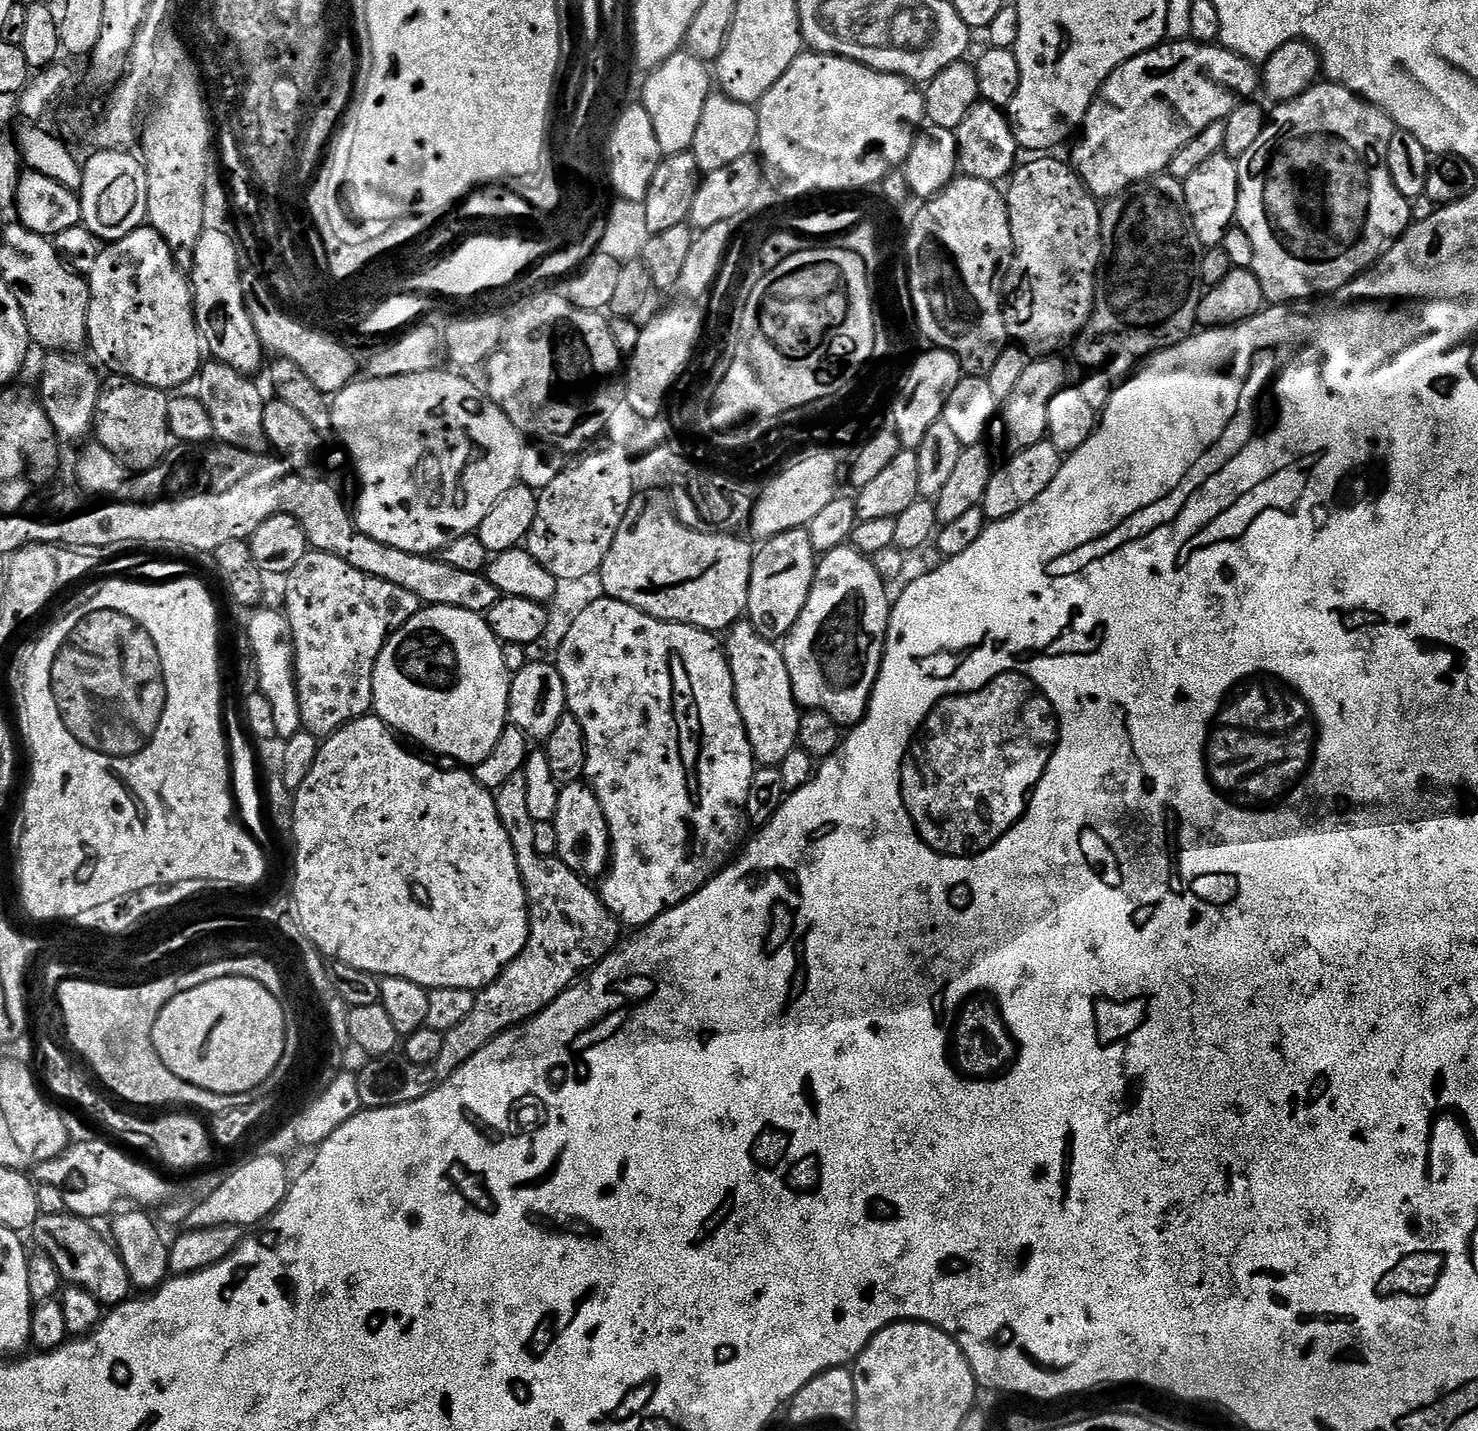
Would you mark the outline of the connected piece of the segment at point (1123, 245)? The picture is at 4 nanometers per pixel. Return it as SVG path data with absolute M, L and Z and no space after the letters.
M1167 174L1151 176L1103 205L1102 278L1096 282L1092 317L1074 341L1076 356L1088 370L1103 370L1120 378L1154 353L1193 335L1202 285L1198 252L1192 248L1200 247L1190 222L1183 180Z

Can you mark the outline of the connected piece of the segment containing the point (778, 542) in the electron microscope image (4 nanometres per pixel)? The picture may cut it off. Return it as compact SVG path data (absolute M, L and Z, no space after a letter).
M795 528L763 541L764 548L755 553L750 574L747 619L762 638L780 642L791 632L794 622L810 598L812 583L816 577L818 554L812 549L807 528Z

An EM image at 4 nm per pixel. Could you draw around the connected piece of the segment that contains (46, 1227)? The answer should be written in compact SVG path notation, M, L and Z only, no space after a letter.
M67 1211L53 1216L40 1215L34 1222L30 1239L40 1247L37 1249L43 1255L51 1258L54 1266L58 1266L58 1274L65 1285L78 1286L94 1294L101 1306L125 1304L134 1292L126 1262L122 1262L115 1243L96 1227L93 1221L83 1220Z

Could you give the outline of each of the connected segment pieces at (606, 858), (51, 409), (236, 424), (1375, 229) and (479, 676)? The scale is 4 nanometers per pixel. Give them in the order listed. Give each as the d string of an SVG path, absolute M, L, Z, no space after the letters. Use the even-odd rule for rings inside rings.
M577 782L561 787L558 794L558 810L554 821L558 830L556 856L570 870L579 876L593 878L603 877L610 867L610 841L608 823L602 814L602 806L587 783Z
M54 352L43 357L44 369L40 372L38 399L44 413L50 418L57 437L64 440L87 441L93 435L96 422L96 407L102 391L102 380L81 357L76 354ZM87 436L89 436L87 438Z
M209 359L198 373L198 399L202 406L206 406L206 414L210 414L212 434L219 443L264 454L270 448L264 429L266 396L260 393L259 386L252 380L255 379L251 375L234 370L234 366Z
M1317 82L1310 90L1303 92L1298 98L1287 100L1284 104L1277 104L1271 109L1267 117L1262 135L1254 141L1254 146L1242 154L1236 165L1238 170L1238 210L1236 224L1250 237L1254 245L1254 262L1252 273L1262 285L1265 301L1273 305L1290 304L1293 302L1308 302L1313 298L1324 298L1334 294L1339 288L1345 288L1351 280L1363 276L1391 250L1392 245L1408 231L1413 223L1410 214L1410 201L1402 194L1398 194L1398 186L1394 186L1394 178L1390 178L1390 166L1386 162L1386 150L1390 146L1390 138L1394 131L1392 119L1380 108L1367 104L1361 96L1356 96L1346 90L1341 84L1331 82Z
M437 604L421 607L410 622L393 632L382 654L378 654L372 675L375 715L401 737L409 736L414 743L429 748L433 757L454 758L460 766L480 764L482 758L498 746L502 730L510 724L508 703L513 673L506 670L503 649L504 645L490 630L487 619L481 613Z

